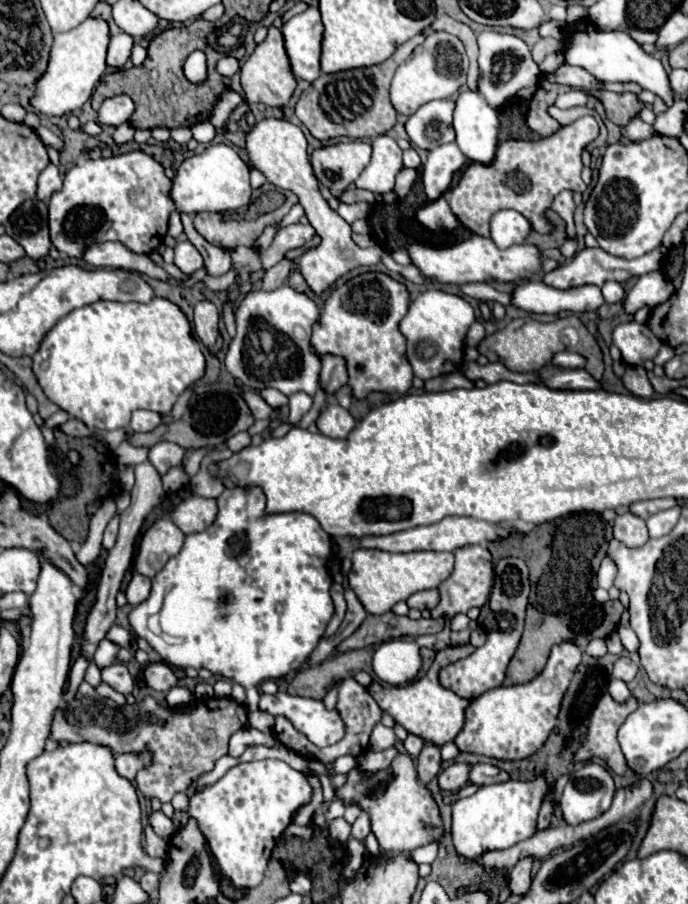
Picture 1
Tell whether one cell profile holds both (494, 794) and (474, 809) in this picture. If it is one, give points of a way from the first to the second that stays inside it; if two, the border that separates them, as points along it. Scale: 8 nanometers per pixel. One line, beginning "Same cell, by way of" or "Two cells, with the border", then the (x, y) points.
Same cell, by way of (484, 803)

